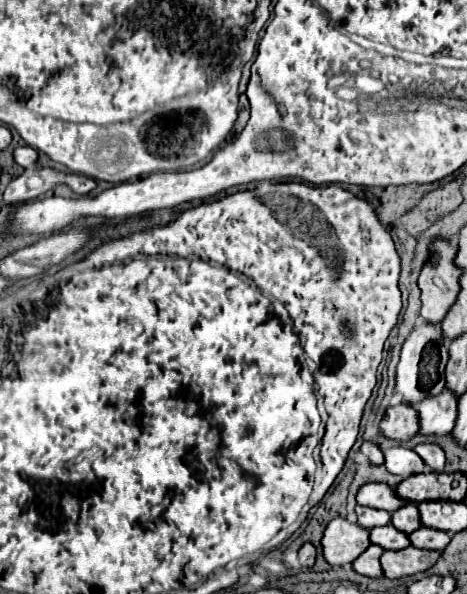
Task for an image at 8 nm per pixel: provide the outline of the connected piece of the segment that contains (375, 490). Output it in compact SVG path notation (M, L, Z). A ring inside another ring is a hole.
M366 483L358 489L356 493L356 503L364 505L364 507L372 507L372 509L384 509L384 511L396 511L402 505L406 505L408 501L396 497L396 493L384 485L384 483Z

